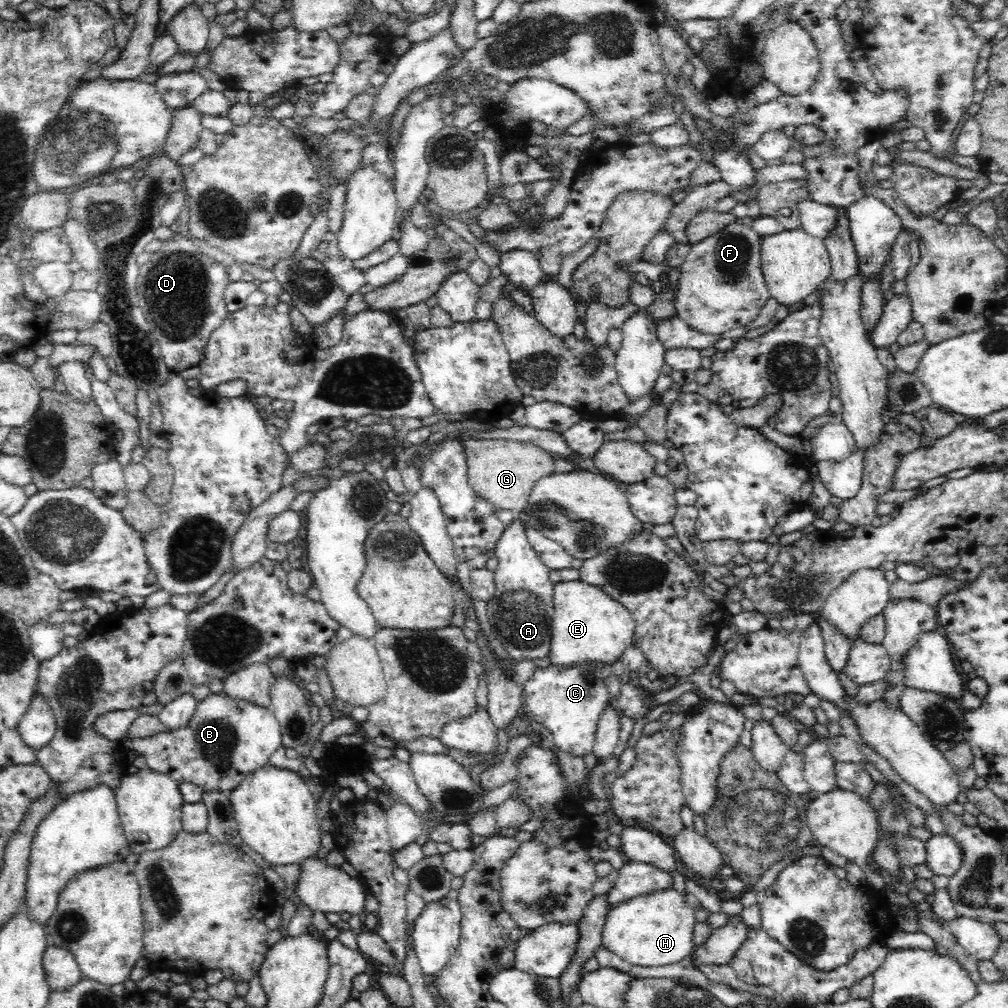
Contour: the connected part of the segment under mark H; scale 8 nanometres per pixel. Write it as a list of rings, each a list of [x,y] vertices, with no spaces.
[[[668,889],[656,891],[647,895],[640,895],[626,902],[620,902],[608,910],[601,944],[607,950],[618,955],[624,961],[636,966],[666,966],[680,963],[684,958],[691,956],[694,943],[695,910],[687,903],[684,894],[678,890]]]

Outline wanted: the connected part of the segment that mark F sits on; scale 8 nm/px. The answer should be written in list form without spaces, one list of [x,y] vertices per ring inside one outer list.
[[[734,222],[717,234],[691,245],[690,253],[680,267],[680,280],[673,298],[675,315],[688,324],[690,329],[702,334],[721,335],[752,322],[759,315],[764,303],[771,298],[761,266],[762,240],[763,237],[752,228]]]

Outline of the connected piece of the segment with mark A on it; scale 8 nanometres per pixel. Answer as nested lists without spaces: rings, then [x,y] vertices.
[[[518,517],[504,528],[495,546],[498,565],[494,573],[496,594],[487,602],[491,632],[513,660],[530,660],[549,656],[551,648],[551,622],[553,617],[553,586],[548,579],[551,571],[540,560],[528,542],[526,522]]]

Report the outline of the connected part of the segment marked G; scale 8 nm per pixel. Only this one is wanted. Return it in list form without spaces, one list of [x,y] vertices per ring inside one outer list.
[[[466,438],[463,443],[468,481],[476,494],[494,505],[496,510],[510,510],[515,514],[525,512],[534,484],[554,473],[554,461],[558,458],[527,442]]]

